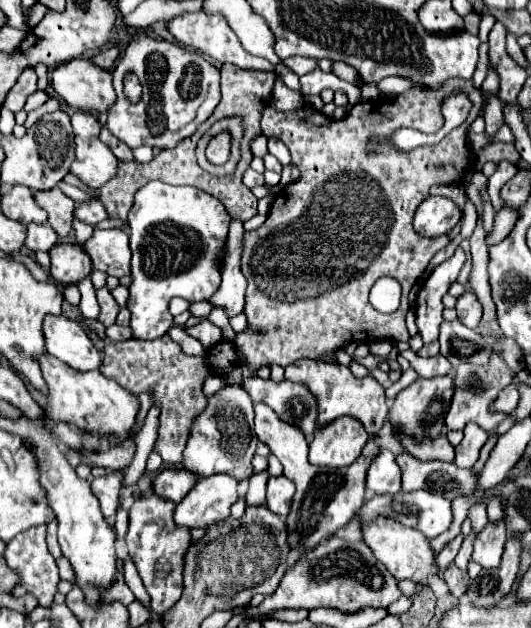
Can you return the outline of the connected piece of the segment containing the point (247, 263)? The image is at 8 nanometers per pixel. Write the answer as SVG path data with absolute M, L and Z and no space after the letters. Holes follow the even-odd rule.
M452 78L444 81L440 89L424 89L424 85L414 85L406 93L398 95L396 101L378 101L378 113L348 113L344 119L330 119L320 111L304 105L294 111L274 111L266 105L262 111L262 133L282 141L290 155L292 163L300 169L300 179L284 187L268 213L266 223L250 233L244 233L244 255L242 255L242 273L248 279L246 289L246 307L248 329L236 333L236 345L246 357L248 369L256 373L262 365L280 365L286 367L296 359L310 357L322 361L326 355L344 349L350 343L372 343L380 339L384 329L386 339L408 341L408 329L404 323L408 311L408 293L416 279L424 273L430 259L450 243L450 237L424 239L412 229L412 215L416 207L430 197L432 185L458 185L470 169L472 151L468 145L468 127L478 117L483 101L481 89L474 86L473 80ZM462 91L472 101L470 117L442 139L434 147L422 147L412 153L400 151L376 151L376 155L366 153L368 137L390 135L398 127L408 127L408 115L418 117L418 109L438 111L440 101L452 93ZM382 275L394 277L402 285L402 305L398 311L384 315L378 313L370 301L368 291L374 281Z

